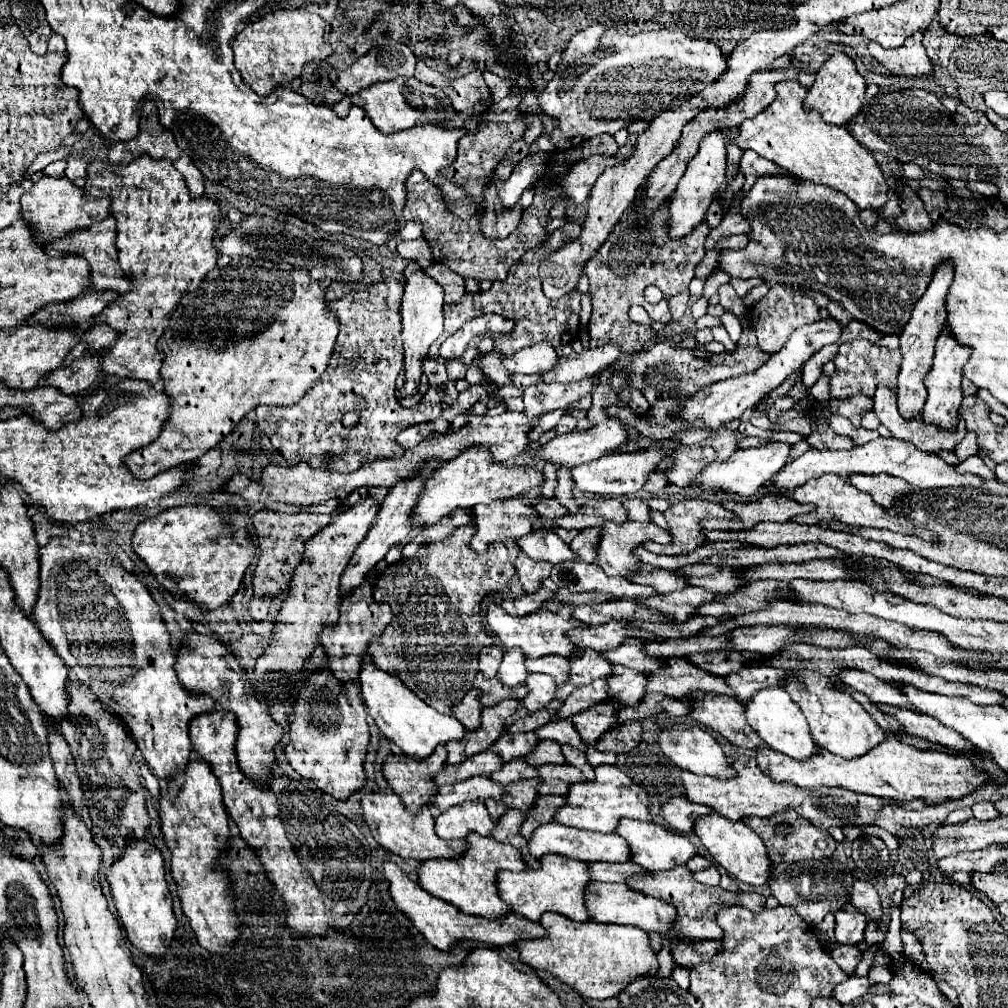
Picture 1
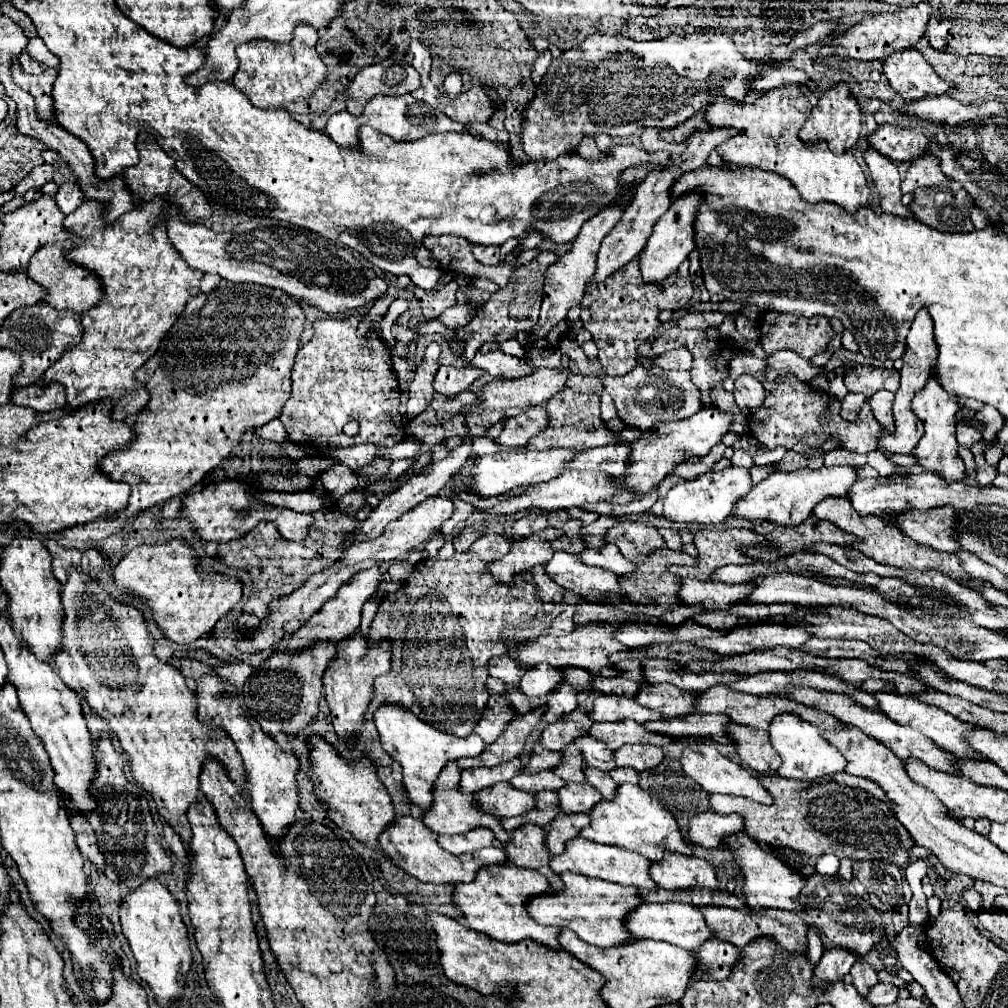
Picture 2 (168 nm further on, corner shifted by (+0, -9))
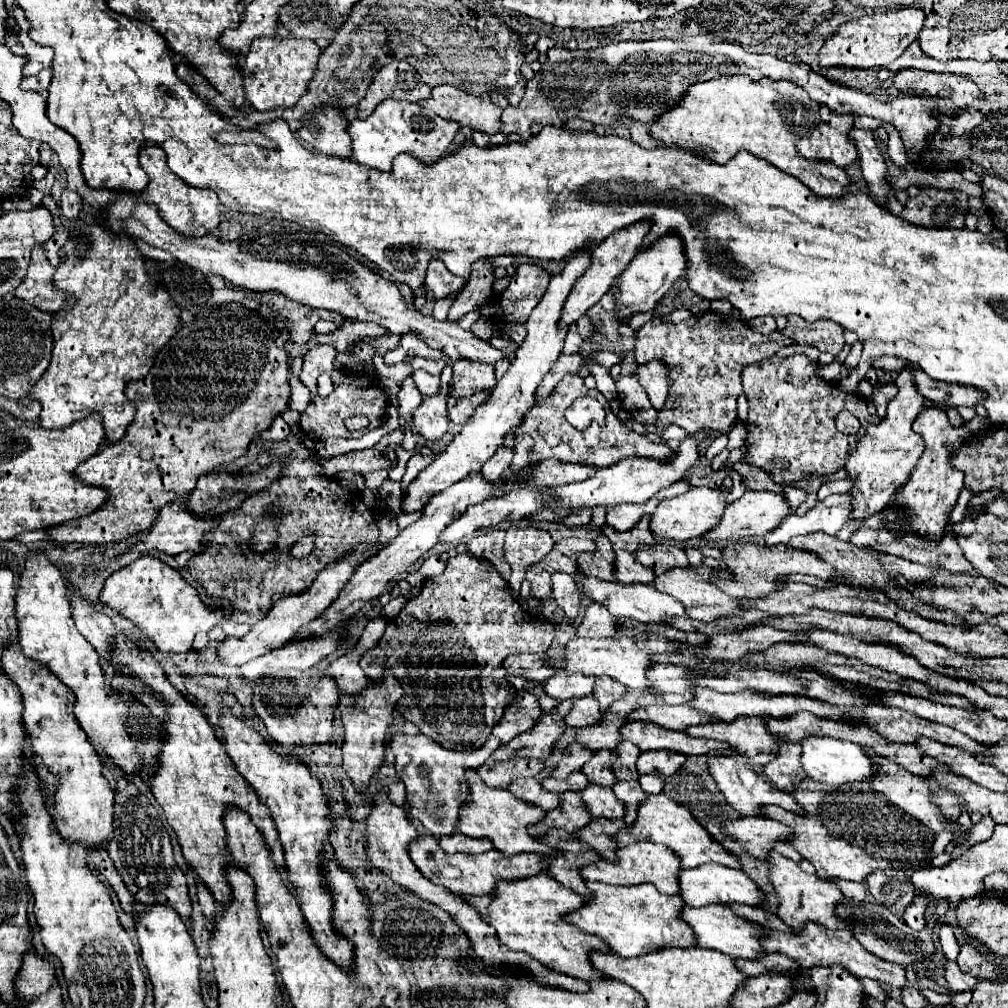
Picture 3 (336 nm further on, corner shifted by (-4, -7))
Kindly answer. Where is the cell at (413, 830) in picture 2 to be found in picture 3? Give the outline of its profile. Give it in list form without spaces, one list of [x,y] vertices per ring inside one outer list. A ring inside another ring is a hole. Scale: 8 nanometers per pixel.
[[[419,836],[413,842],[413,846],[409,846],[409,854],[411,854],[411,860],[415,862],[415,866],[421,870],[421,874],[427,880],[441,884],[455,894],[475,894],[475,896],[491,894],[491,892],[495,892],[499,880],[523,880],[529,876],[543,874],[547,870],[547,864],[541,854],[505,856],[497,850],[491,850],[485,854],[475,854],[475,856],[471,856],[471,854],[443,854],[443,850],[439,848],[439,842],[433,836]]]

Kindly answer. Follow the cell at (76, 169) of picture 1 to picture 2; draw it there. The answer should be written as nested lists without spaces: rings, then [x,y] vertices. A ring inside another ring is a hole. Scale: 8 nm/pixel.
[[[65,182],[59,186],[55,200],[63,214],[71,214],[79,204],[83,204],[85,194],[81,192],[81,186],[77,182]]]

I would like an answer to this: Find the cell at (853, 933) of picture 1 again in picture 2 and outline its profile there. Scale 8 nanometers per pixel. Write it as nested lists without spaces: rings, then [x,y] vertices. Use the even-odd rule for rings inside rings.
[[[831,946],[829,950],[823,952],[823,958],[819,960],[819,964],[815,968],[813,984],[817,988],[821,988],[829,982],[841,980],[849,972],[849,968],[855,964],[855,960],[857,960],[857,954],[851,948]]]

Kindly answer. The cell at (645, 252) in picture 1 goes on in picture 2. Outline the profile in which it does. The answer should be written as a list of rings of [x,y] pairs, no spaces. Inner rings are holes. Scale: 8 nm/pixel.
[[[637,256],[637,260],[631,260],[625,268],[619,268],[617,272],[613,272],[613,276],[607,276],[607,280],[603,280],[601,284],[589,282],[585,296],[581,300],[581,308],[583,308],[581,322],[583,322],[583,328],[587,328],[593,334],[593,342],[599,348],[597,360],[601,362],[603,372],[609,376],[623,376],[629,370],[633,370],[637,366],[637,348],[643,342],[655,338],[663,326],[659,320],[659,314],[663,310],[681,310],[691,302],[691,298],[693,298],[693,280],[689,276],[689,260],[685,260],[673,276],[667,276],[665,280],[661,280],[657,284],[641,284],[639,256]]]

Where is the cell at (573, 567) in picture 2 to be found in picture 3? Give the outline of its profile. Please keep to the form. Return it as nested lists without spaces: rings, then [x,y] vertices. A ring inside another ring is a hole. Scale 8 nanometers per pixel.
[[[575,574],[577,580],[581,582],[583,590],[587,596],[591,596],[595,602],[607,606],[607,610],[623,620],[631,622],[641,622],[641,624],[671,624],[675,616],[685,616],[685,606],[675,600],[673,596],[661,594],[653,586],[647,584],[619,584],[619,582],[603,582],[597,578],[589,578],[585,574]]]

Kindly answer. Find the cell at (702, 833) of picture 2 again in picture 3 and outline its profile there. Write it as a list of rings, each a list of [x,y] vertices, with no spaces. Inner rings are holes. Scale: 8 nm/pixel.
[[[765,816],[729,820],[725,822],[723,830],[759,860],[769,860],[775,842],[787,842],[789,838],[793,838],[793,830],[789,826]]]

